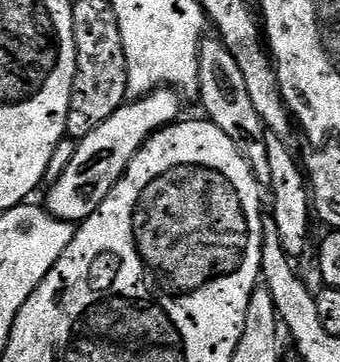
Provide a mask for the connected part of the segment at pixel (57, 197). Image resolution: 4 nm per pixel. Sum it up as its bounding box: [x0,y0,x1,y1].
[45,89,180,224]

